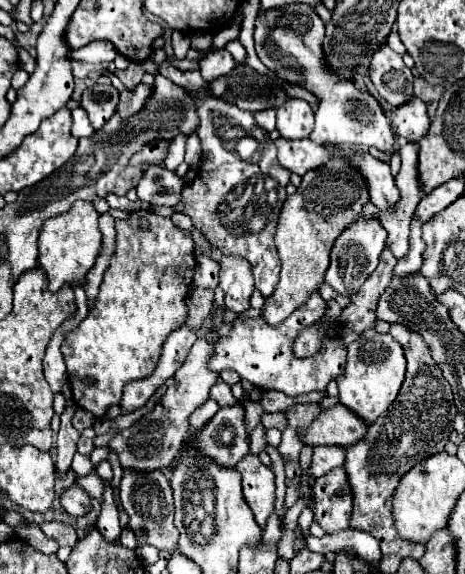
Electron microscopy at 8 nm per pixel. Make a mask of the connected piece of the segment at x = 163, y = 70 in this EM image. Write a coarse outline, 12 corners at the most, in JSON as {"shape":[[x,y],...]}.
{"shape":[[156,63],[158,75],[186,87],[204,89],[206,81],[198,71],[182,71],[166,63]]}

